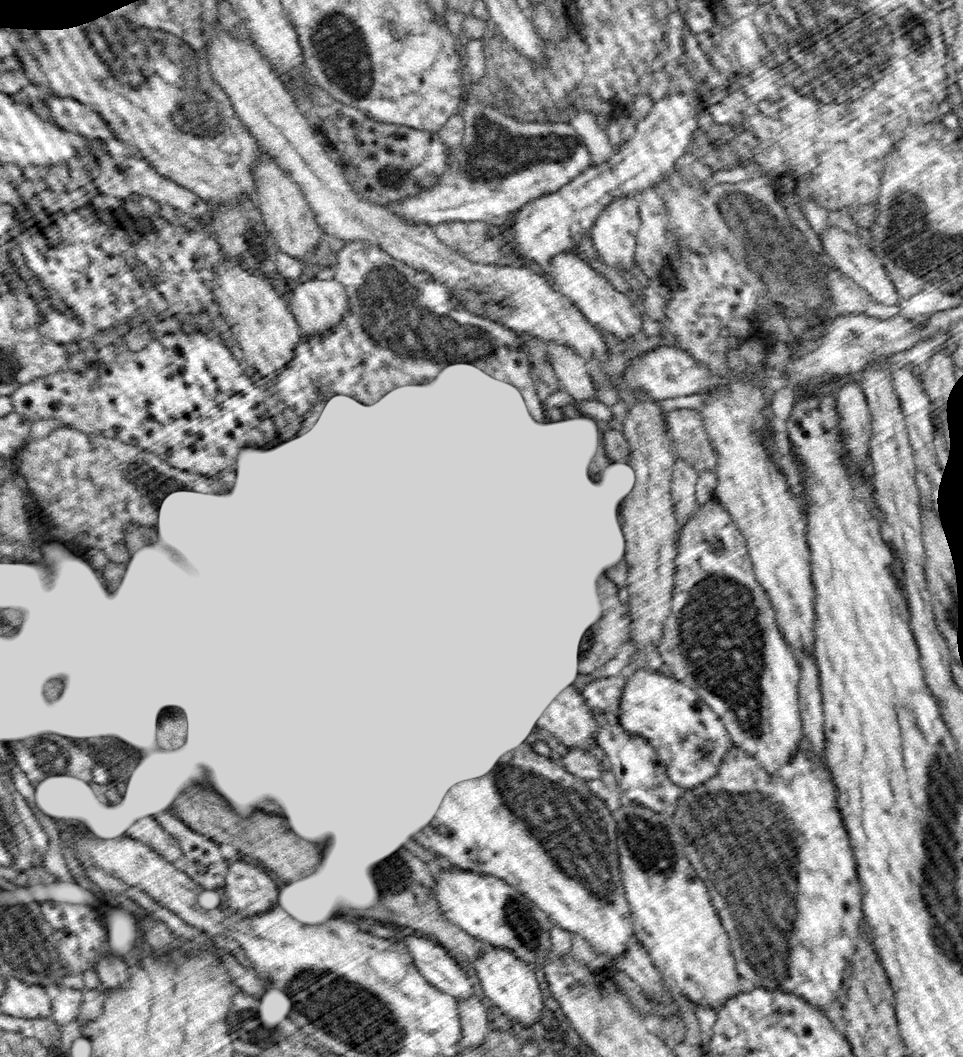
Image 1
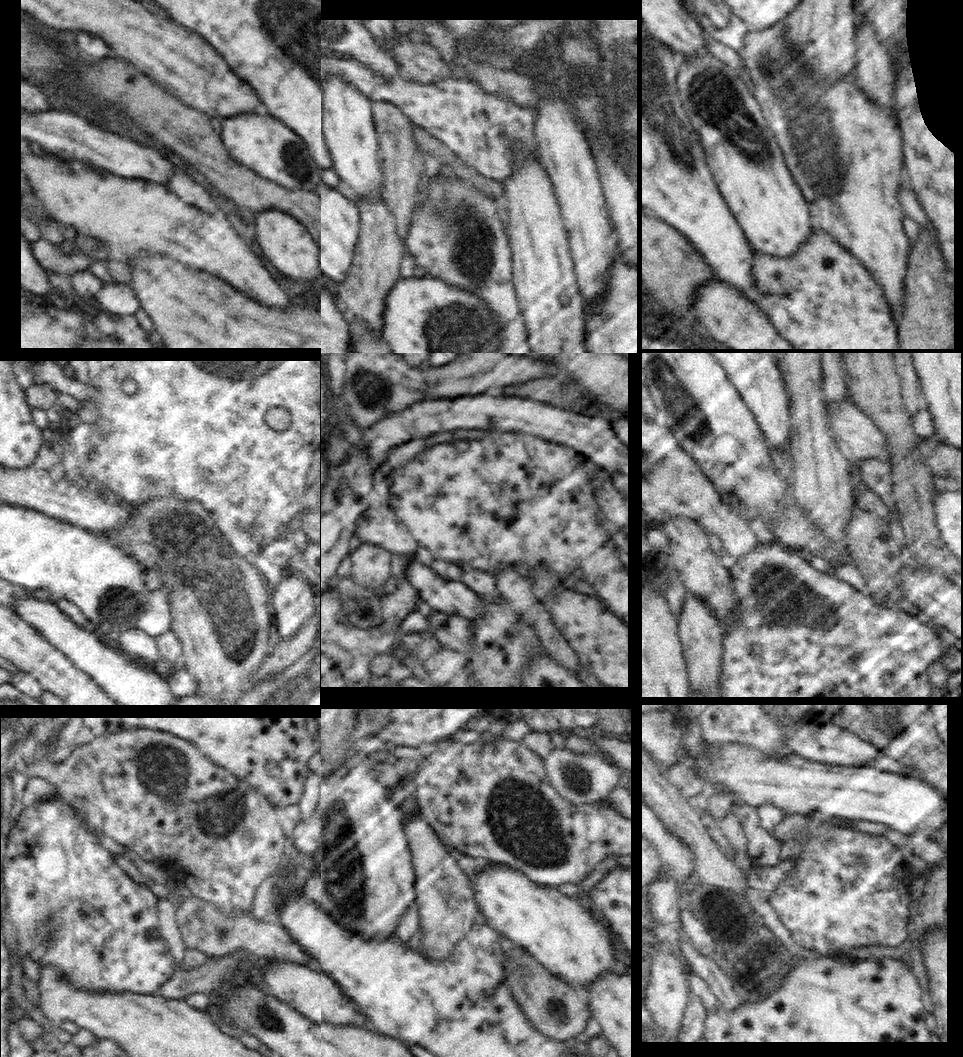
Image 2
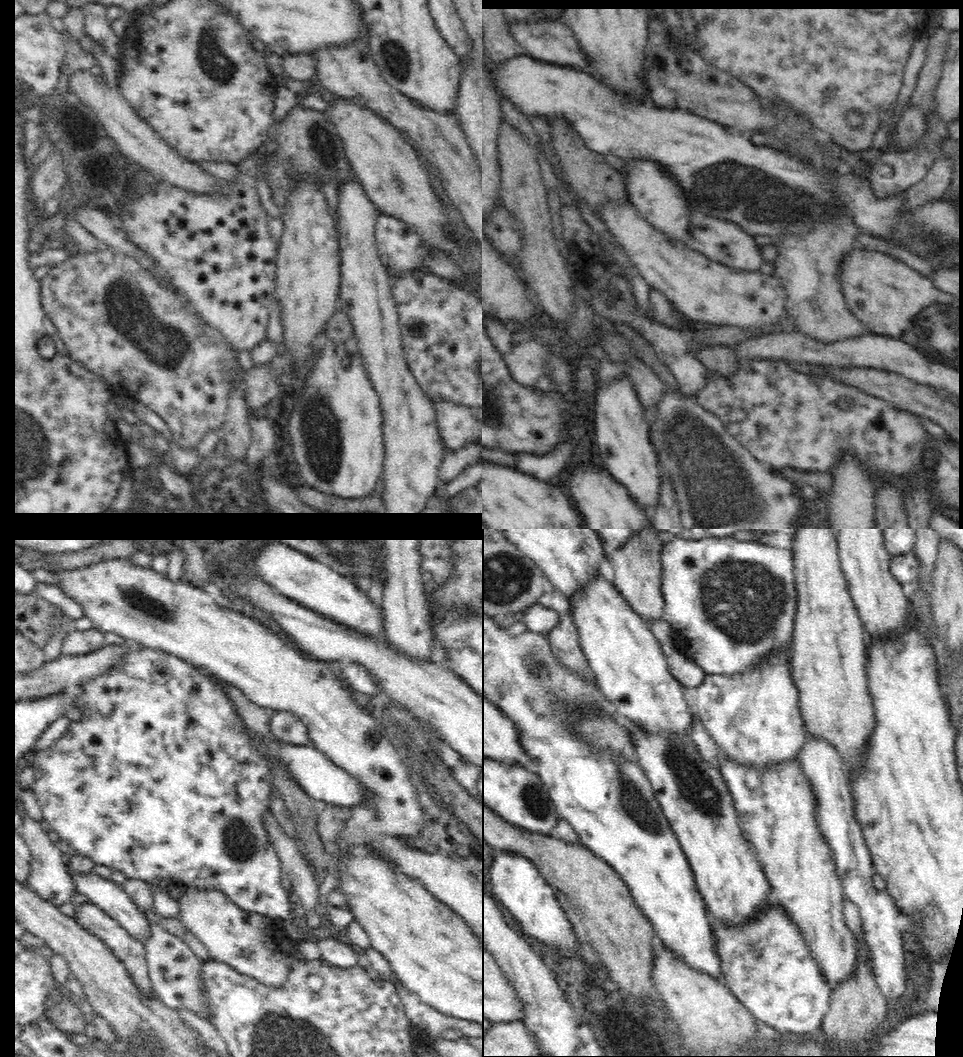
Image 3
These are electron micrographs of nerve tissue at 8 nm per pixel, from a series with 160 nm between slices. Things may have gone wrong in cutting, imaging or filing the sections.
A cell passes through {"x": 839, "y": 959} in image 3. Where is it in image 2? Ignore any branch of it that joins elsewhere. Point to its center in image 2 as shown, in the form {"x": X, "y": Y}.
{"x": 846, "y": 151}

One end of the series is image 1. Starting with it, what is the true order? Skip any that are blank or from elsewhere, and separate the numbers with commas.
1, 2, 3

